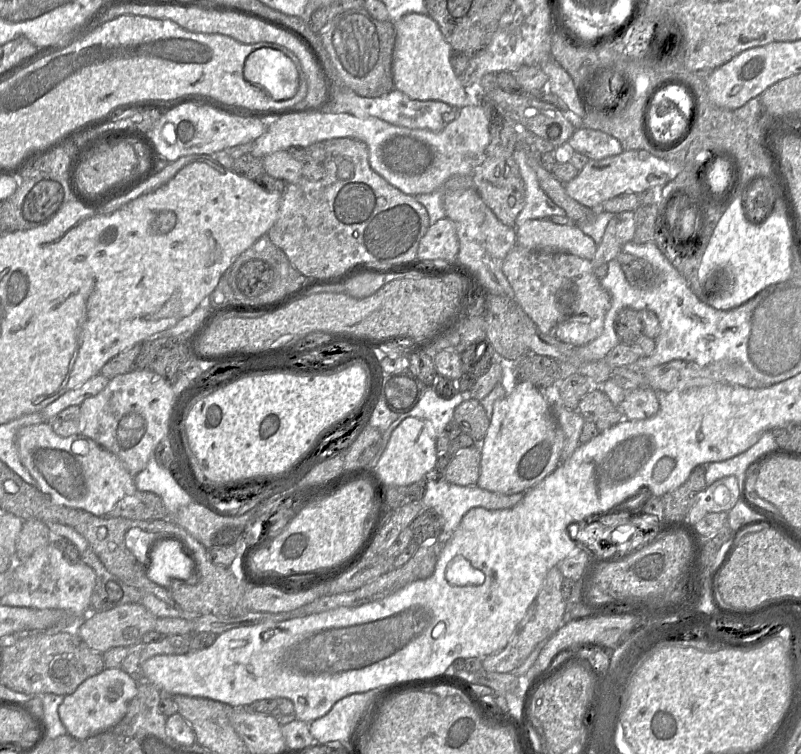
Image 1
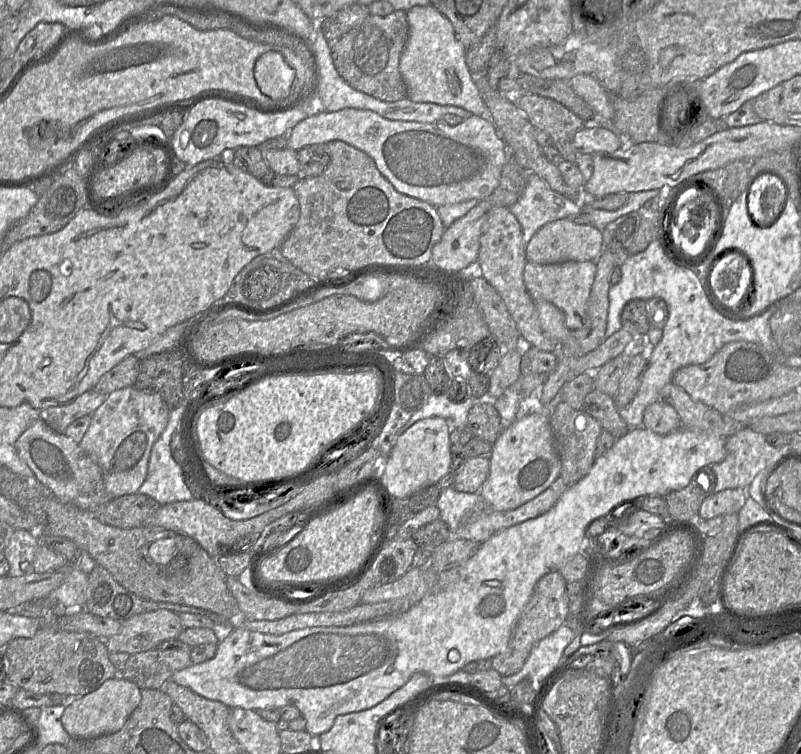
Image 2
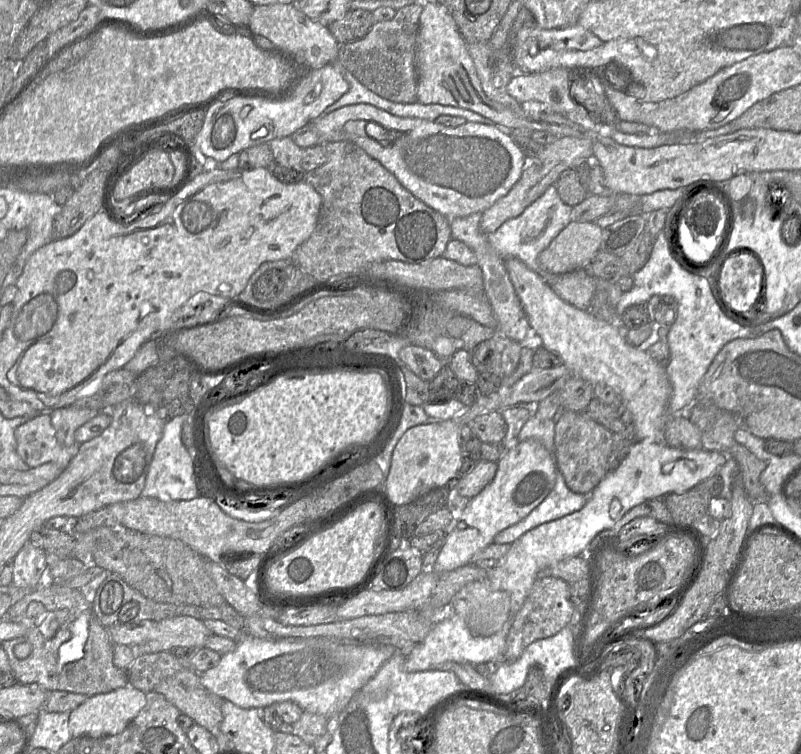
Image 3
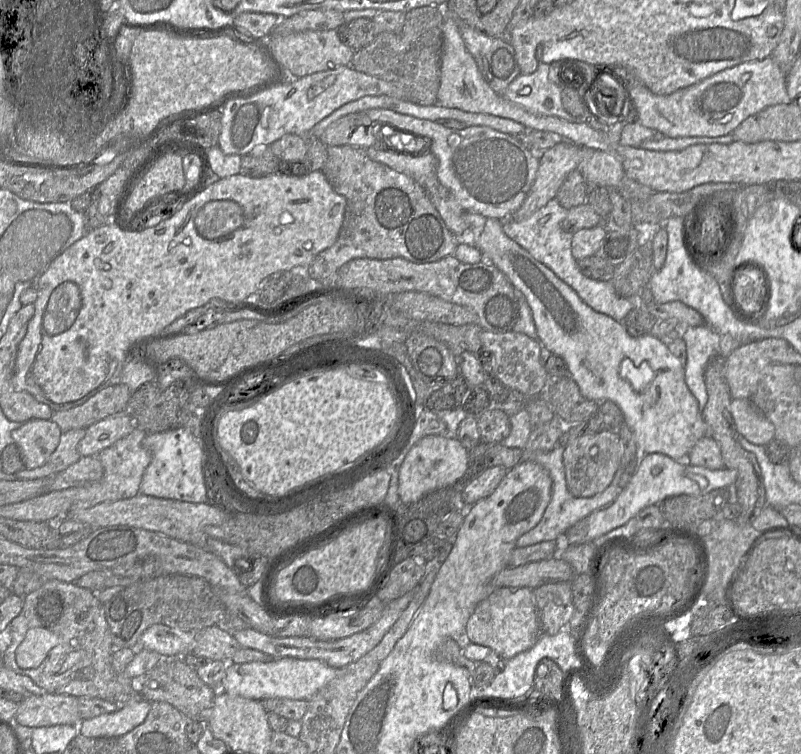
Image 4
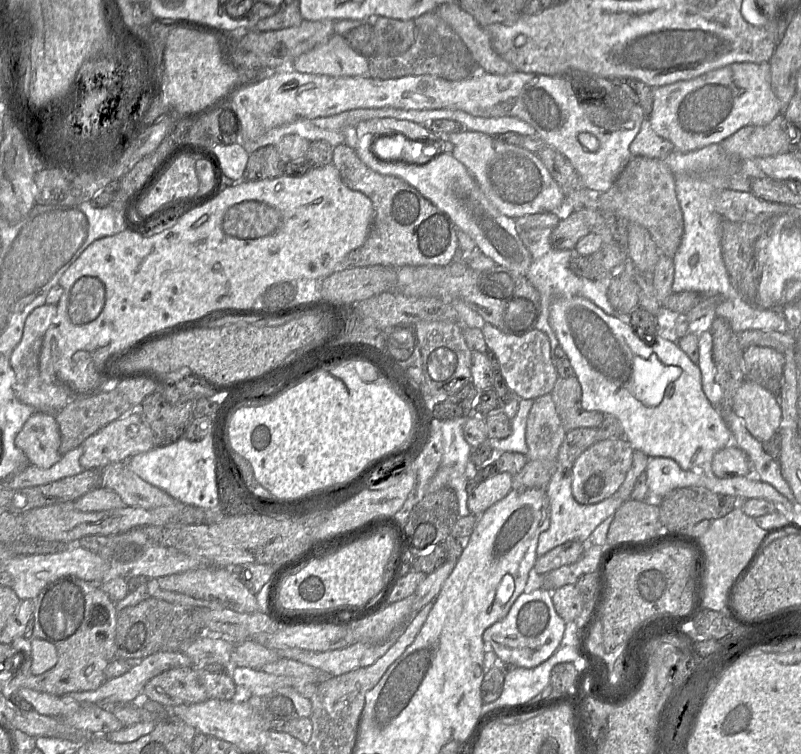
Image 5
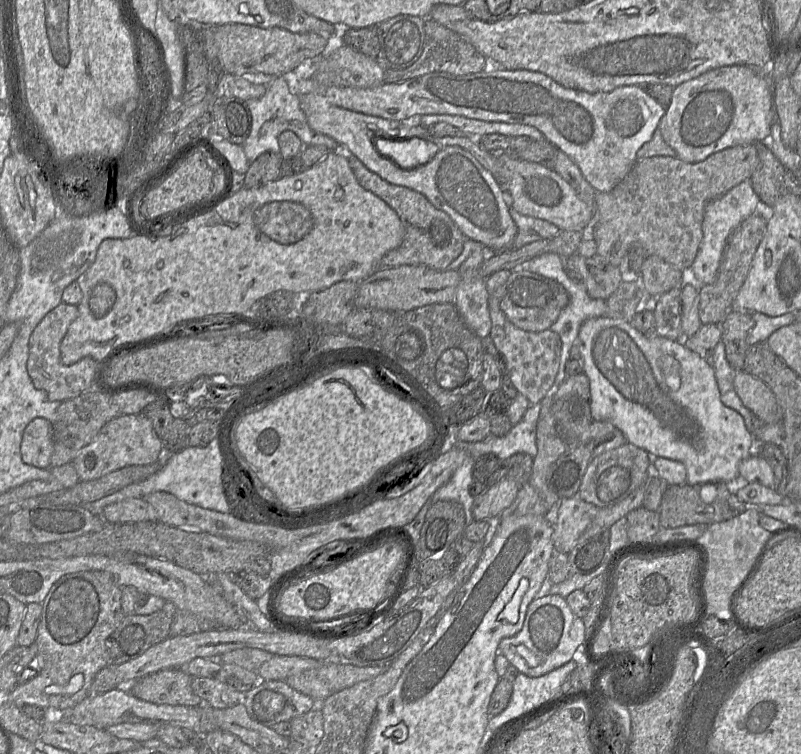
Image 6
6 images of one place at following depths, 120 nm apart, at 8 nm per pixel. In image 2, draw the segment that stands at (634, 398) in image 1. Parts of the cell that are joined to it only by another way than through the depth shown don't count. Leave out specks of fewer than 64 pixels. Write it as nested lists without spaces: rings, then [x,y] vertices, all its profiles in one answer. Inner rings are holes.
[[[658,400],[644,410],[642,426],[657,434],[666,435],[682,428],[682,422],[673,406]]]

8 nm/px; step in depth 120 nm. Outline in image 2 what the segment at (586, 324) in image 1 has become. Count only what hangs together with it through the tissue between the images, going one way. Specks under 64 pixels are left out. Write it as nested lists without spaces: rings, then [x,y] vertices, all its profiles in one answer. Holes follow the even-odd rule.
[[[527,261],[523,278],[533,300],[546,300],[557,306],[565,316],[569,330],[578,330],[587,323],[587,302],[596,275],[595,261],[567,261],[556,264],[538,264]]]

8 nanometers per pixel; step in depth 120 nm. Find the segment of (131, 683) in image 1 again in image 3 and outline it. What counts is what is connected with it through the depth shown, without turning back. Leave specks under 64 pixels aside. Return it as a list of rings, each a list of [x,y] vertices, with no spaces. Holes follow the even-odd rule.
[[[127,685],[108,693],[90,696],[69,713],[69,729],[72,738],[101,738],[122,733],[146,704],[146,693]]]

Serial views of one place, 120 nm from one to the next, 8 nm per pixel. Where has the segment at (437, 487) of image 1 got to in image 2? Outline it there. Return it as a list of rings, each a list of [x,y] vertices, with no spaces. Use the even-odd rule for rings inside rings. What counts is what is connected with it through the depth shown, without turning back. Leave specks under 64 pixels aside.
[[[559,476],[549,488],[518,508],[509,511],[497,511],[485,503],[479,492],[460,492],[451,486],[442,489],[436,506],[440,510],[440,518],[450,529],[448,540],[468,539],[484,543],[497,532],[526,520],[536,518],[550,510],[566,488],[567,486]]]

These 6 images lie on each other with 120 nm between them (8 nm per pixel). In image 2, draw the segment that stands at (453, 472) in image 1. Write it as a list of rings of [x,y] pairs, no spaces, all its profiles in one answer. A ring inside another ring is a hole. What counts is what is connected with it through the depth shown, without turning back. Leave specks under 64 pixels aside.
[[[489,456],[468,458],[455,475],[453,487],[460,492],[478,493],[489,471]]]

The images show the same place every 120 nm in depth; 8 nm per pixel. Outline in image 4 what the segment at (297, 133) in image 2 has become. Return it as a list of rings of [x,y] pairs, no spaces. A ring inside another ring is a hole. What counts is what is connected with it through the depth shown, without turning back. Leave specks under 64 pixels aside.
[[[369,109],[357,113],[365,113],[375,124],[391,126],[392,129],[384,130],[391,130],[395,136],[387,137],[388,134],[384,131],[382,135],[387,140],[394,140],[396,145],[406,146],[406,151],[403,152],[421,155],[429,151],[435,156],[437,177],[441,185],[448,189],[449,198],[431,197],[431,201],[447,228],[456,237],[468,235],[468,223],[462,219],[463,212],[472,212],[487,218],[507,219],[520,208],[536,178],[538,155],[526,149],[513,136],[490,127],[467,126],[454,130],[436,121],[418,119],[388,109]]]

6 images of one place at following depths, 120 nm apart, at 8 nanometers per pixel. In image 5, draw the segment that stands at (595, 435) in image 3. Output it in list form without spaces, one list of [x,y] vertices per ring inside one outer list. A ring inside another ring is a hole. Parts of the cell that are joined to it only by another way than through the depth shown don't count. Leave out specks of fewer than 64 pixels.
[[[622,438],[602,440],[586,449],[571,469],[572,494],[581,504],[596,504],[613,496],[623,484],[633,461],[634,449]]]

